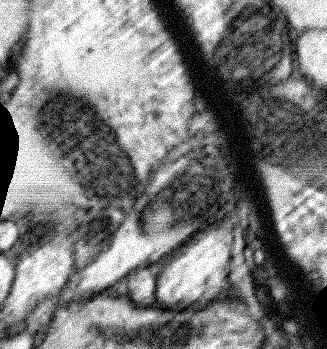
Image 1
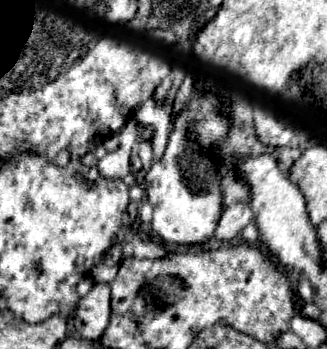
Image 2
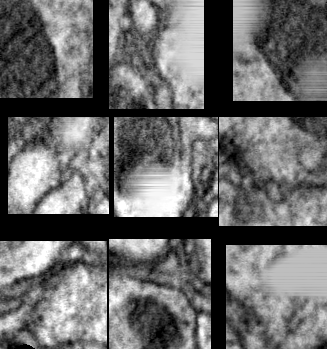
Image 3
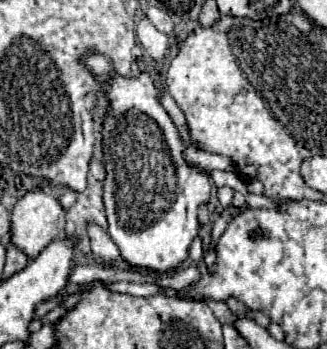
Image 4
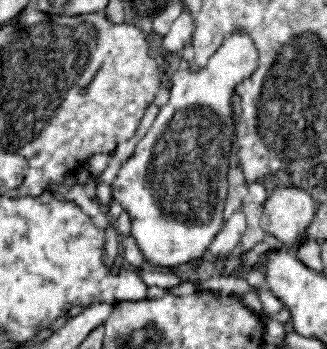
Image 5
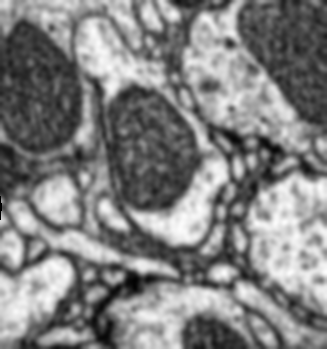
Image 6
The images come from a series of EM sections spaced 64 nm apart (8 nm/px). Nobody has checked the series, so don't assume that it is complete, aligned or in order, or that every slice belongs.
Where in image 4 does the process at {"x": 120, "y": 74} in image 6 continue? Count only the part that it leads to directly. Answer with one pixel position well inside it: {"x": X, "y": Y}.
{"x": 151, "y": 195}

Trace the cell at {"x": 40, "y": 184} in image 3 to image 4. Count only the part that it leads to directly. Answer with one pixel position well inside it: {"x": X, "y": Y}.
{"x": 38, "y": 218}

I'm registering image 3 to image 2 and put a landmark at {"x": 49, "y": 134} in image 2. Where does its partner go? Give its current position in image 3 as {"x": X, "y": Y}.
{"x": 293, "y": 175}

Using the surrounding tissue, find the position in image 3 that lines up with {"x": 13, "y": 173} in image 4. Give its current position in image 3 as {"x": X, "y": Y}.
{"x": 14, "y": 122}

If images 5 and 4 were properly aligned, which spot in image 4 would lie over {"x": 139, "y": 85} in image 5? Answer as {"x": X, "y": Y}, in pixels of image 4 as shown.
{"x": 187, "y": 85}

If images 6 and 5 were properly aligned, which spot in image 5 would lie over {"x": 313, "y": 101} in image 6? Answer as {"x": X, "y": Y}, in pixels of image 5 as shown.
{"x": 26, "y": 121}

